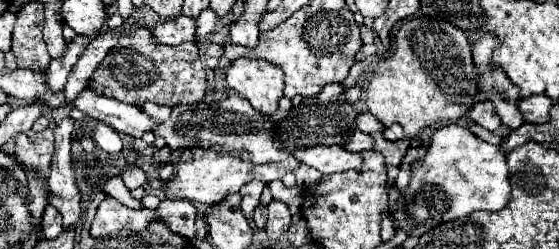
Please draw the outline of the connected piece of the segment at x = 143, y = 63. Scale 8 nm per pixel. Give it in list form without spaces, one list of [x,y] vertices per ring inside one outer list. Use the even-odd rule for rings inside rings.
[[[140,28],[134,32],[134,42],[116,46],[106,54],[106,58],[90,76],[88,84],[90,90],[98,94],[134,106],[142,106],[144,102],[166,106],[198,104],[204,98],[206,90],[206,70],[200,60],[200,50],[194,42],[180,46],[164,46],[156,42],[150,30]]]

